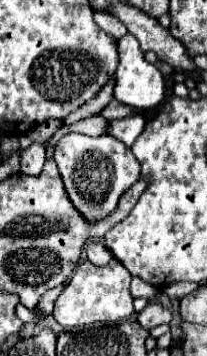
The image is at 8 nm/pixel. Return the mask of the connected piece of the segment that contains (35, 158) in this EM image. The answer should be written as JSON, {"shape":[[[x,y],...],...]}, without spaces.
{"shape":[[[33,143],[31,147],[23,149],[23,157],[21,157],[21,173],[25,175],[37,175],[41,173],[45,163],[45,147],[39,143]]]}

